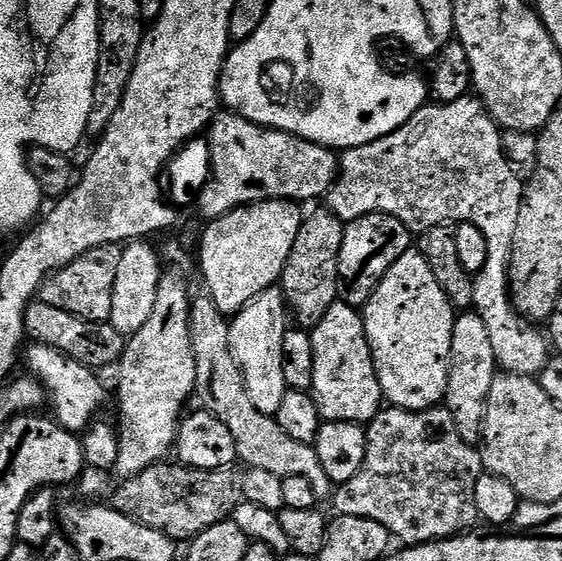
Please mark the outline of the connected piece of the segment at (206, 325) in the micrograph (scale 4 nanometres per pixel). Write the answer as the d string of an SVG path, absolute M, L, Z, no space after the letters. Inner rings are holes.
M207 294L196 295L192 299L189 327L195 351L196 397L198 400L200 398L200 405L204 409L230 429L238 459L250 469L266 469L280 478L302 476L305 480L313 480L312 488L318 493L330 489L332 482L329 476L321 473L322 465L316 447L292 440L291 436L282 432L272 415L259 413L254 408L251 398L246 394L245 381L231 348L228 317L219 312Z

